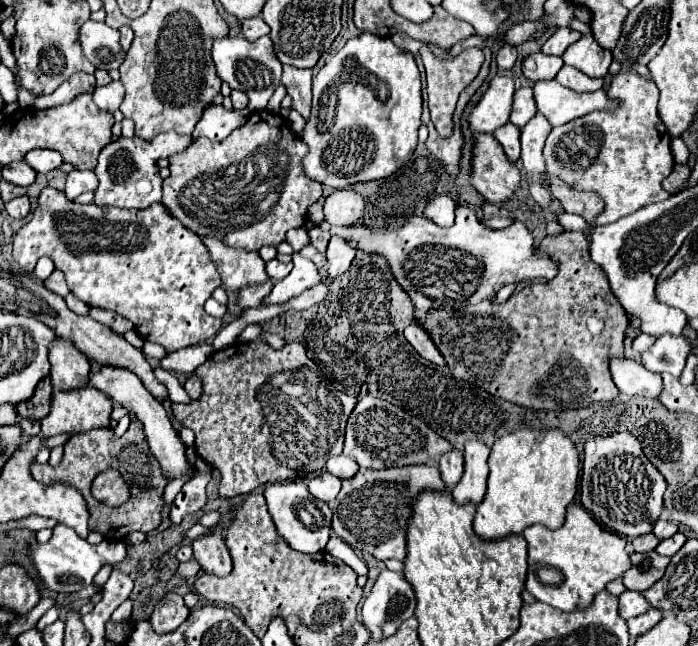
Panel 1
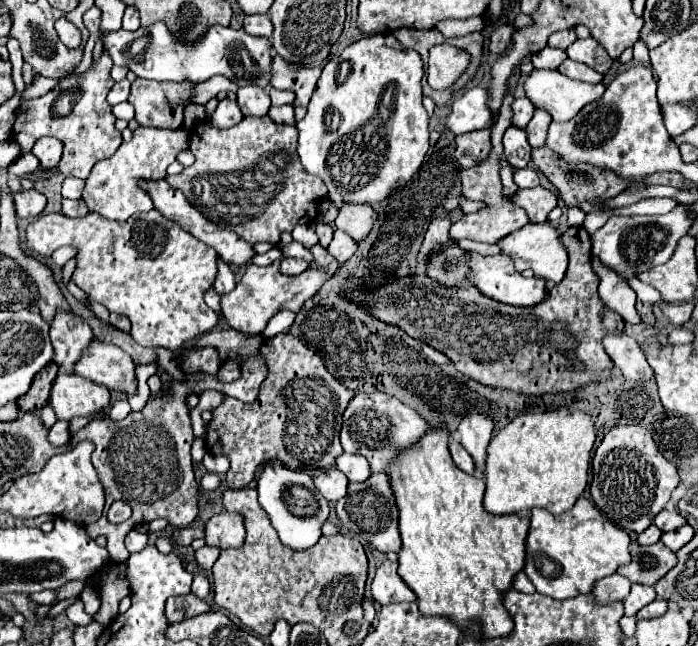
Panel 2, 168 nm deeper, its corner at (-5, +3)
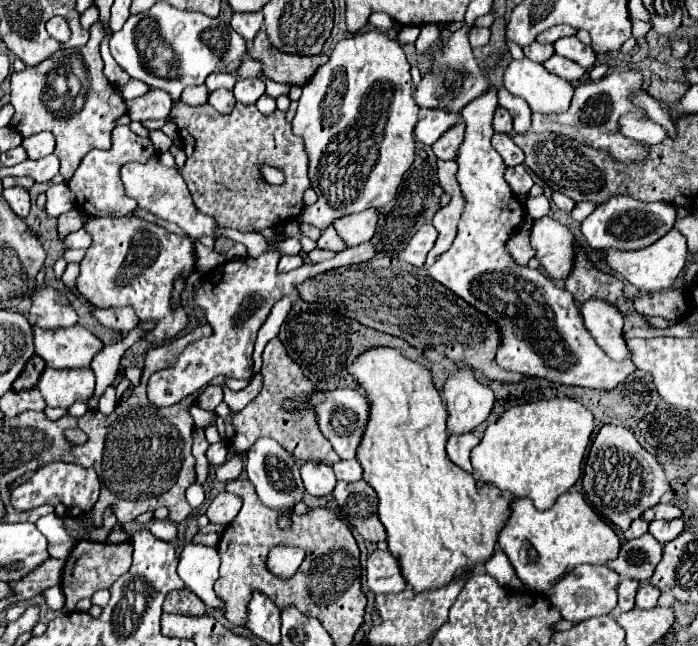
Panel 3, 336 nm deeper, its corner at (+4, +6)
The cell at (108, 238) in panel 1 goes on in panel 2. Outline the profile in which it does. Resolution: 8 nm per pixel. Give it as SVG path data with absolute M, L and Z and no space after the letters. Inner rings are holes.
M151 209L149 213L137 213L123 223L103 219L97 213L87 213L85 217L77 219L65 217L61 213L49 213L35 219L27 227L29 249L35 249L37 253L49 257L49 253L63 245L79 247L77 269L73 273L73 281L77 283L77 287L95 301L103 303L109 311L127 315L133 323L133 339L141 347L163 347L169 351L177 351L217 325L217 313L203 301L203 293L211 289L215 281L217 251L177 227L177 223L165 219L157 209Z

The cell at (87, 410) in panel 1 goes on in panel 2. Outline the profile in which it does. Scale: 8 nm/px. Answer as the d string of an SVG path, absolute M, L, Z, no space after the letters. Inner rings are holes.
M59 373L51 387L49 405L57 413L57 419L69 421L109 407L109 399L107 387L87 381L75 373Z

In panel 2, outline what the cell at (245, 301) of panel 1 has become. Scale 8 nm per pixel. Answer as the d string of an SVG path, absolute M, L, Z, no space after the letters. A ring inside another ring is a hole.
M277 259L267 267L249 265L245 269L245 273L241 275L239 283L235 285L235 289L221 297L221 315L235 331L241 331L245 337L261 335L265 331L267 321L277 311L291 309L293 313L297 313L303 307L303 303L319 291L319 287L325 283L325 279L331 279L337 273L337 269L341 267L341 265L337 265L335 271L333 269L307 269L297 277L287 277L279 271L279 263L281 261Z

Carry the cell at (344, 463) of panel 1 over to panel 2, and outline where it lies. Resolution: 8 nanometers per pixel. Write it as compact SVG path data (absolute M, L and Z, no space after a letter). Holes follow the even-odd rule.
M343 453L343 455L337 459L337 469L343 471L349 481L355 481L355 483L363 483L365 479L371 477L369 463L367 463L365 459L361 459L361 455Z

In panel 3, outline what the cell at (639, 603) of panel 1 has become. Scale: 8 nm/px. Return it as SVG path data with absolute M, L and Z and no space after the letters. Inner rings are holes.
M622 580L618 584L618 608L622 612L628 612L634 608L634 598L638 588L640 588L640 582L636 580Z

